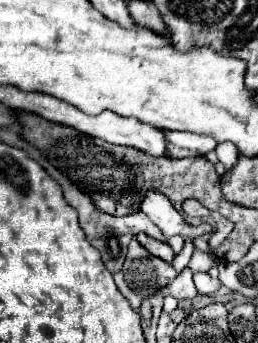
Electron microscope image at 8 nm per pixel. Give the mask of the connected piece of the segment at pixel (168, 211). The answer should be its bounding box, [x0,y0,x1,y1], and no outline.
[141,192,211,240]

